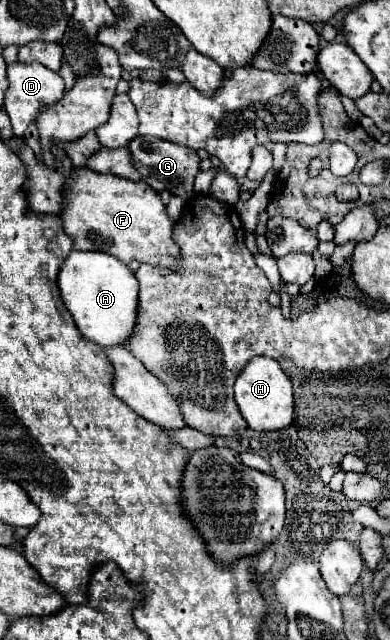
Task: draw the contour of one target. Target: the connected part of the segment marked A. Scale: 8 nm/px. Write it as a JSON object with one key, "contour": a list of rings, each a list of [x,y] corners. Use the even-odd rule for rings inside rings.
{"contour":[[[72,251],[58,273],[58,287],[66,309],[84,337],[104,349],[130,341],[138,321],[138,281],[128,265],[108,253]]]}

